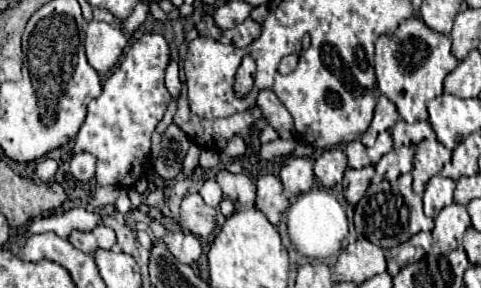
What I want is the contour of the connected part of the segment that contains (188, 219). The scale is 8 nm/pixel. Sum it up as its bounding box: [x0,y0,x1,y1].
[181,191,217,237]

